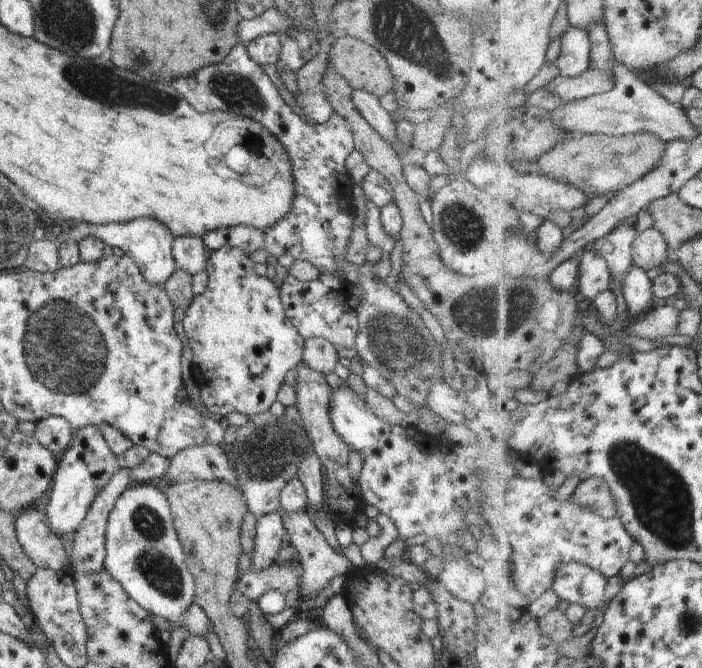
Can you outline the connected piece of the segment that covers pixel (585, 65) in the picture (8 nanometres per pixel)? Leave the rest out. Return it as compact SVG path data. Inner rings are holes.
M570 24L568 32L560 40L561 54L556 62L562 77L580 78L594 67L593 44L588 30L574 28Z

